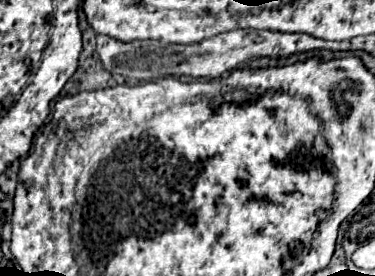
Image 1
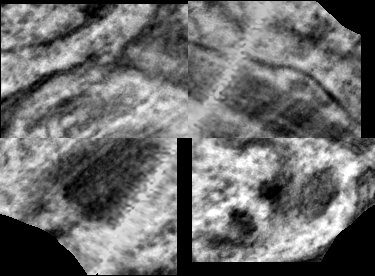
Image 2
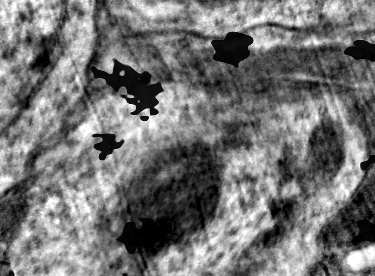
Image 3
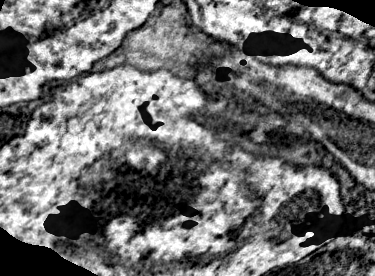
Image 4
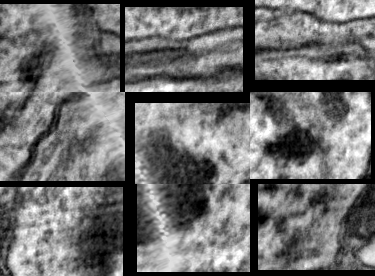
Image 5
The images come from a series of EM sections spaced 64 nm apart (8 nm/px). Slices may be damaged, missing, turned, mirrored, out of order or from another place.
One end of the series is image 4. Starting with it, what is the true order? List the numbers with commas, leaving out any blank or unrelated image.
4, 3, 2, 5, 1

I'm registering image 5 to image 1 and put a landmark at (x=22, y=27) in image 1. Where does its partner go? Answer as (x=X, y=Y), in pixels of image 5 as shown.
(x=18, y=33)

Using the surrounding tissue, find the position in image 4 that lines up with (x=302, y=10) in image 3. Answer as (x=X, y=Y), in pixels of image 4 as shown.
(x=350, y=68)

